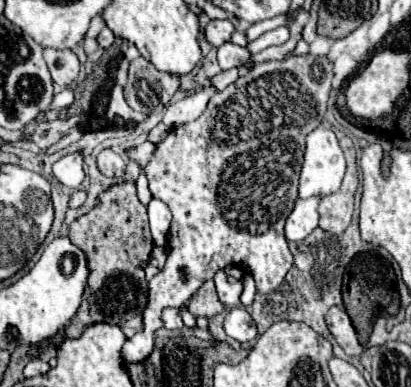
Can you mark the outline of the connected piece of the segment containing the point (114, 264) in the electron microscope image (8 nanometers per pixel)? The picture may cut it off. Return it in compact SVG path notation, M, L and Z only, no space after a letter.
M124 182L100 194L100 204L90 214L80 216L70 224L68 238L72 244L84 250L92 274L88 278L84 306L80 306L70 326L52 338L54 344L80 336L80 332L90 324L126 322L140 314L140 310L144 310L144 302L148 302L148 282L144 278L144 268L150 260L152 236L146 208L140 204L134 184Z

